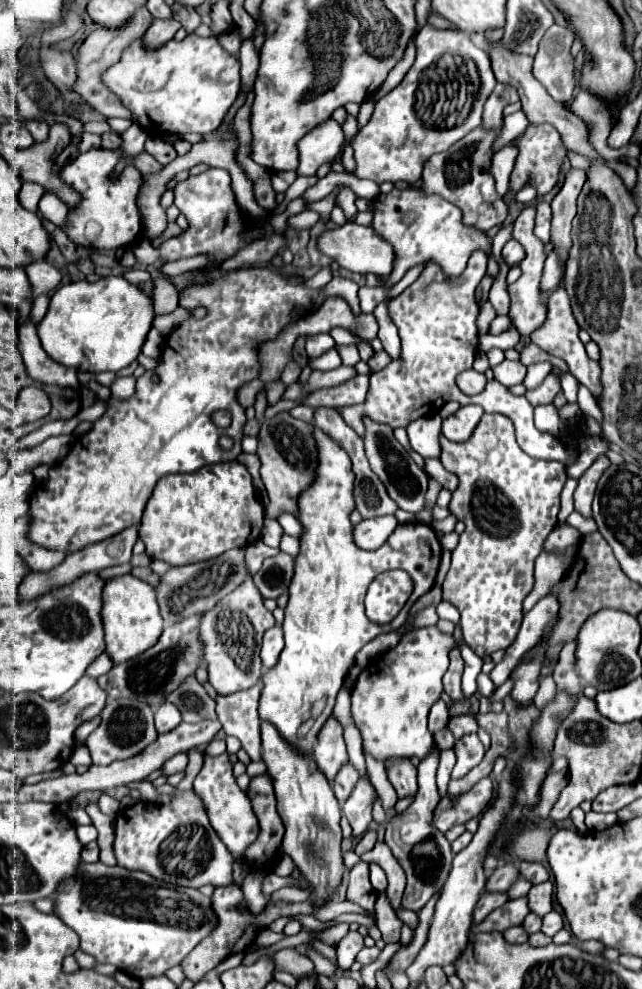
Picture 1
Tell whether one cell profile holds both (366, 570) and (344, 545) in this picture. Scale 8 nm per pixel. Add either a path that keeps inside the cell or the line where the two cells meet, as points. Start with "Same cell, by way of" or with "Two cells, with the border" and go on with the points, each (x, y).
Same cell, by way of (361, 571)

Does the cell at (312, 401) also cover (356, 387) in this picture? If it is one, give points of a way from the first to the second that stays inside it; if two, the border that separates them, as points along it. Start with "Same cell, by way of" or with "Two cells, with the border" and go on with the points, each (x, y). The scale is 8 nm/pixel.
Same cell, by way of (334, 392)

